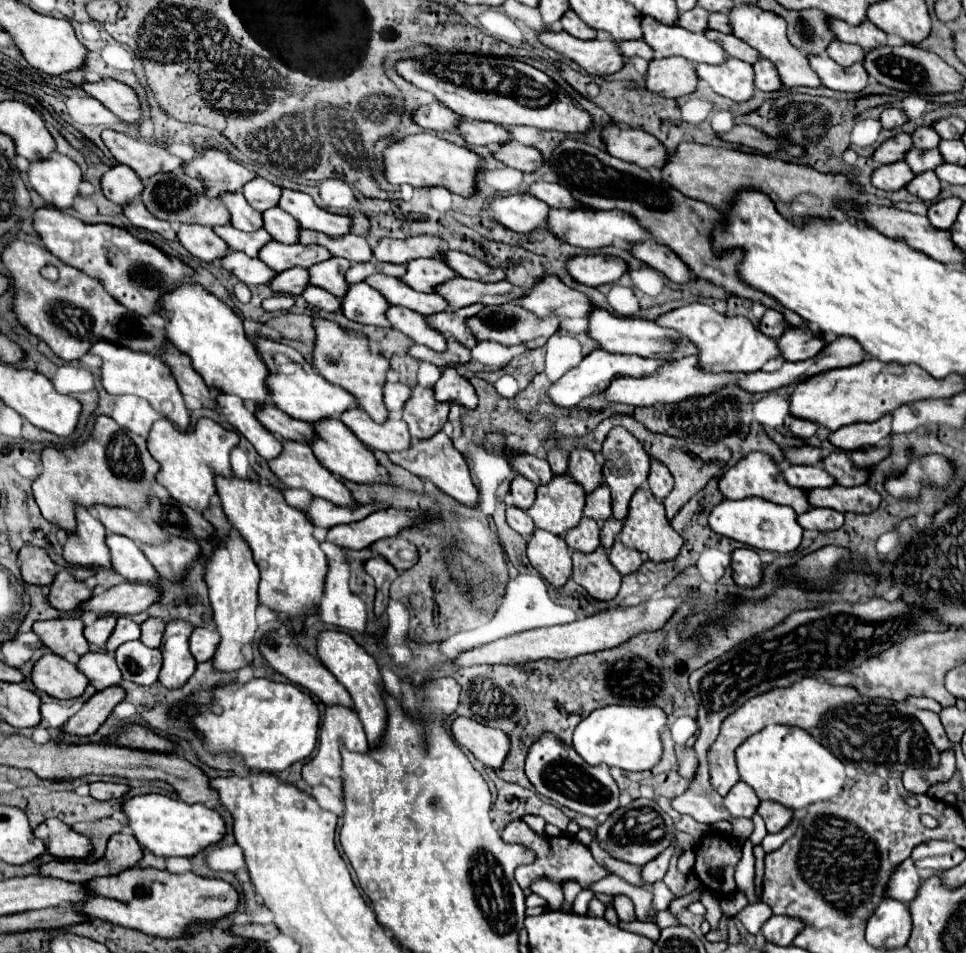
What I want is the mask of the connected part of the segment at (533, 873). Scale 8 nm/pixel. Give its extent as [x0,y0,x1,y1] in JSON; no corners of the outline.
[503,820,609,888]

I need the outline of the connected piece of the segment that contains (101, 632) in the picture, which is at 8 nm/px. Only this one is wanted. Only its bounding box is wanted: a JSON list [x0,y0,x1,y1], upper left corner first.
[85,616,117,646]

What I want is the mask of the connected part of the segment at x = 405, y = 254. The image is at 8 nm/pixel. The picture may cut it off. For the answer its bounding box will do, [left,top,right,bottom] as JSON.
[373,234,445,264]

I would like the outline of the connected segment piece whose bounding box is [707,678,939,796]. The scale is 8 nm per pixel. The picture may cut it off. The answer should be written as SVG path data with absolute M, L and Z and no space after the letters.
M803 678L787 688L775 688L759 694L743 708L735 710L721 726L721 732L707 752L709 778L721 796L739 782L735 766L735 750L751 734L763 730L767 724L789 724L809 732L819 744L835 754L843 764L885 766L887 770L905 772L907 768L935 768L939 752L931 744L919 720L905 714L905 704L885 698L865 698L851 686L831 686L817 678Z

